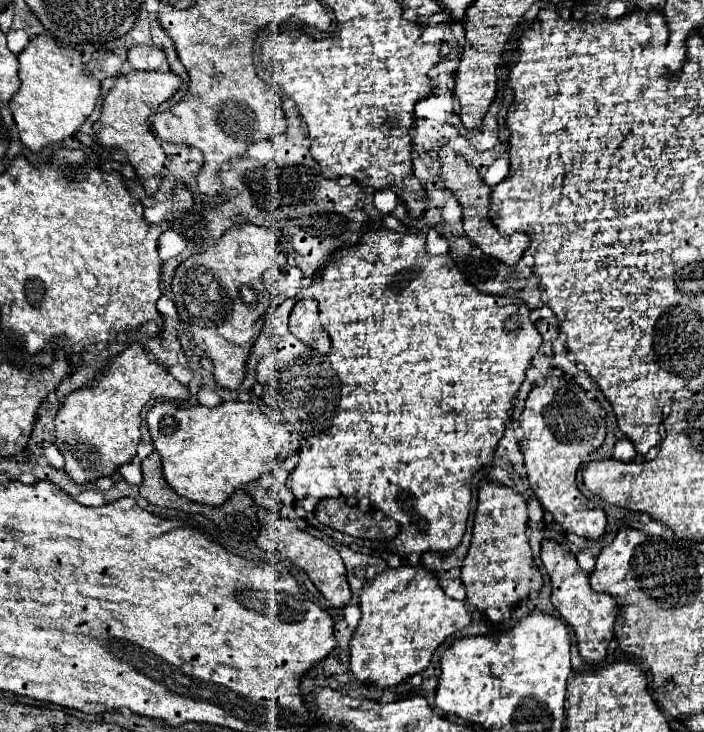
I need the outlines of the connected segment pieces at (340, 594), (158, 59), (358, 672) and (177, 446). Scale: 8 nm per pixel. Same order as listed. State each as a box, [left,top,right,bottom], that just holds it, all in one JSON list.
[[257,507,351,607],[129,45,169,71],[351,565,471,689],[147,401,291,505]]

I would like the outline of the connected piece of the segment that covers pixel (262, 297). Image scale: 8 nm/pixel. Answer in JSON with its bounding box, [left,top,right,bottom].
[171,225,279,389]

